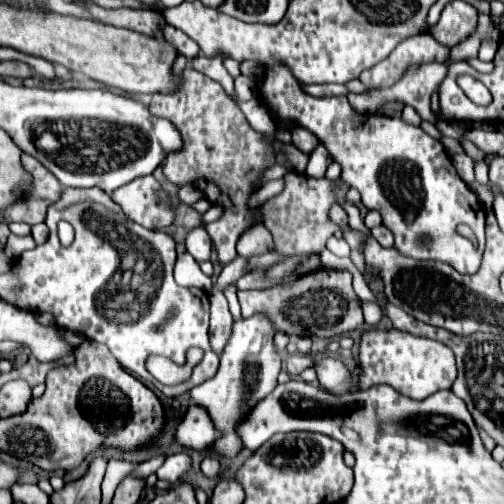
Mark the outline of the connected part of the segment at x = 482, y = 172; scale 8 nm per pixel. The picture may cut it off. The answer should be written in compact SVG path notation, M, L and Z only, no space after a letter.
M476 159L474 161L475 179L482 185L488 184L488 163L484 159Z

